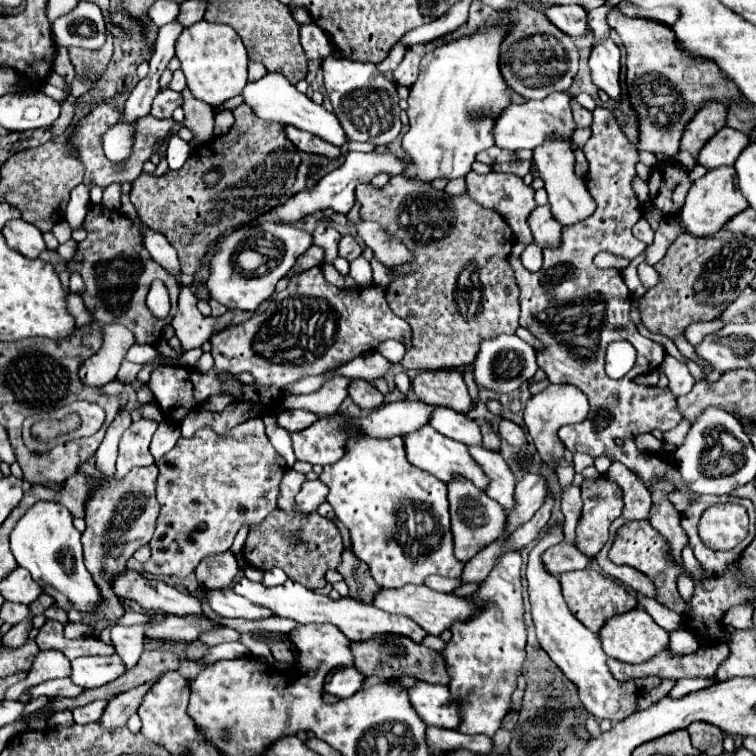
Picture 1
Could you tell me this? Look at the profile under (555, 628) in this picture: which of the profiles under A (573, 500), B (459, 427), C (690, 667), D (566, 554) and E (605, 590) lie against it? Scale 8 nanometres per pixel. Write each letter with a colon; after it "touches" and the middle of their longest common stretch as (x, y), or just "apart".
A: touches (563, 532)
B: apart
C: touches (613, 675)
D: touches (542, 560)
E: touches (572, 611)

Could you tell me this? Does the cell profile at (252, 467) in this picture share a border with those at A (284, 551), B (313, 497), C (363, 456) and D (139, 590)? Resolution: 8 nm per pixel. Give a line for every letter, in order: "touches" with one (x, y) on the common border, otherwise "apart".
A: touches (265, 517)
B: apart
C: apart
D: touches (149, 575)

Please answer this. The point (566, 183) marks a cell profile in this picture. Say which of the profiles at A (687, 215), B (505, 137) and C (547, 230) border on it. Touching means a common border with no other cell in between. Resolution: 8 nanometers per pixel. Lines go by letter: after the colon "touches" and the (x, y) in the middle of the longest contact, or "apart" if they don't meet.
A: apart
B: touches (553, 140)
C: touches (551, 216)

